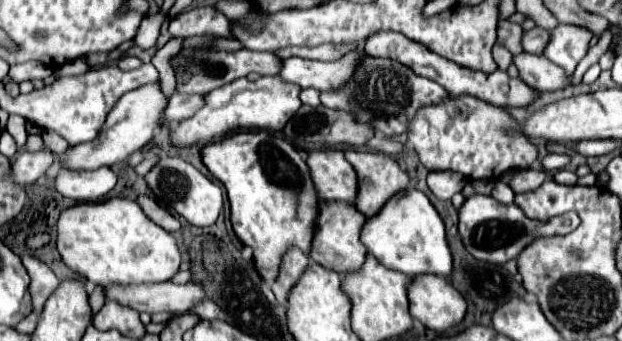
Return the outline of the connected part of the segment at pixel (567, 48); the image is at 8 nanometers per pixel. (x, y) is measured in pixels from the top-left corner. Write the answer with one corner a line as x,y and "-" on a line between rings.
557,25
553,31
555,33
551,33
551,43
543,55
563,67
565,73
573,73
577,63
585,57
593,33
577,25

